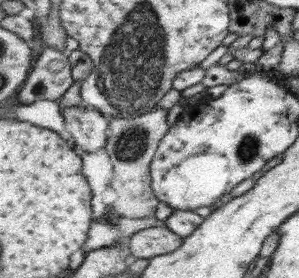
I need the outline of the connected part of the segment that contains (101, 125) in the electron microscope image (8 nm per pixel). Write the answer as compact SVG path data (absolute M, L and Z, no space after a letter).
M65 107L62 110L65 128L87 152L98 151L106 146L110 118L95 107Z

